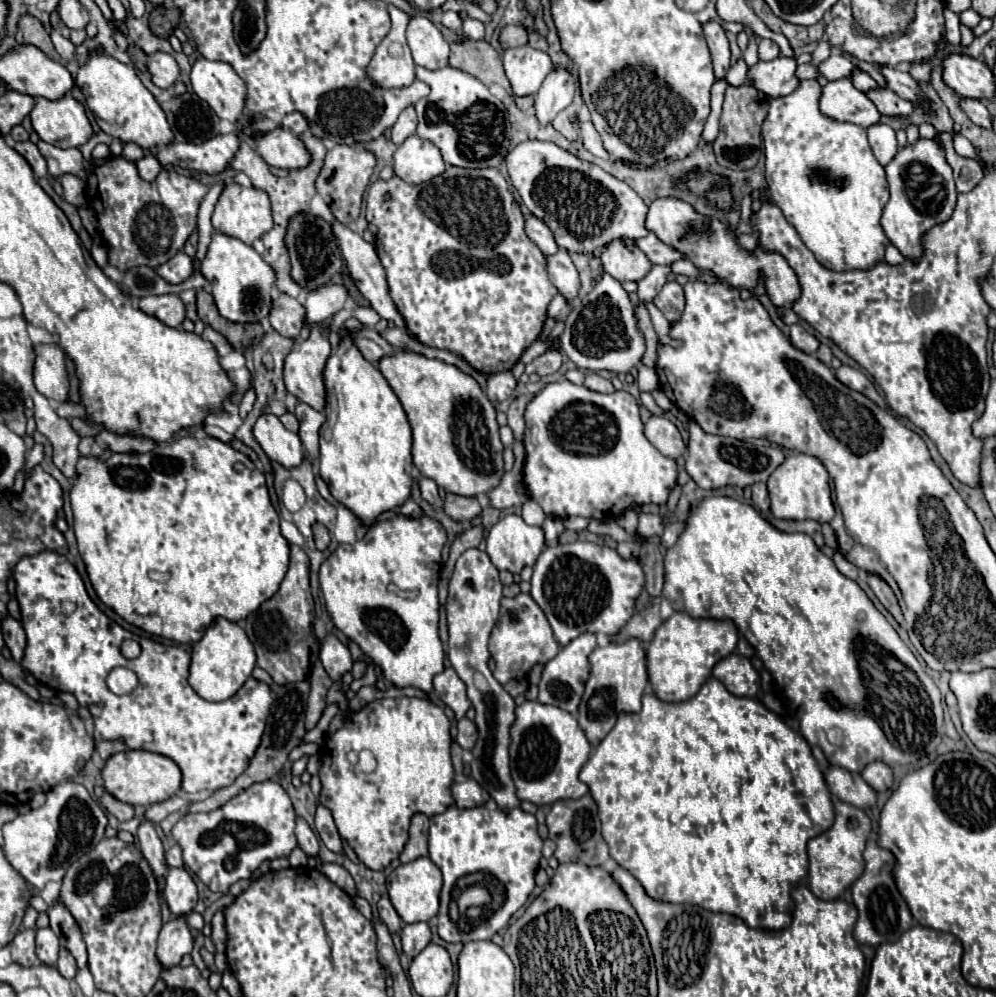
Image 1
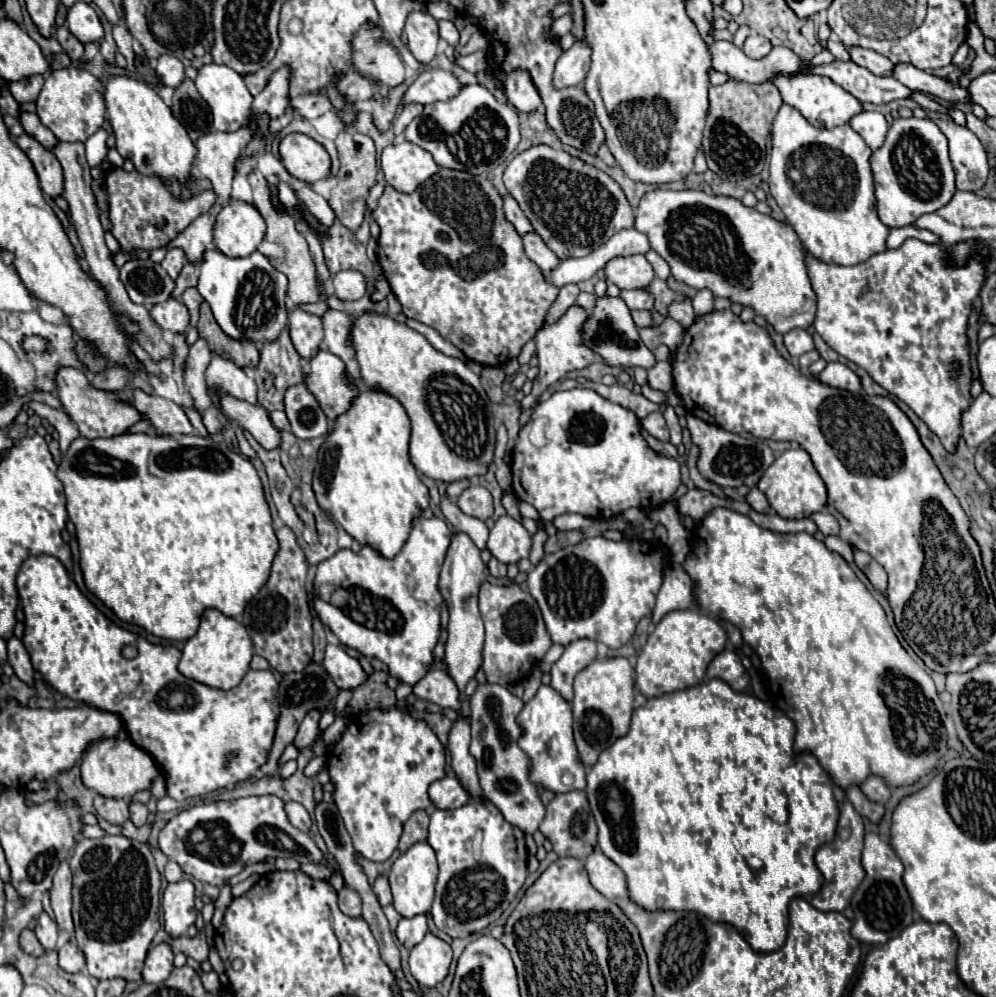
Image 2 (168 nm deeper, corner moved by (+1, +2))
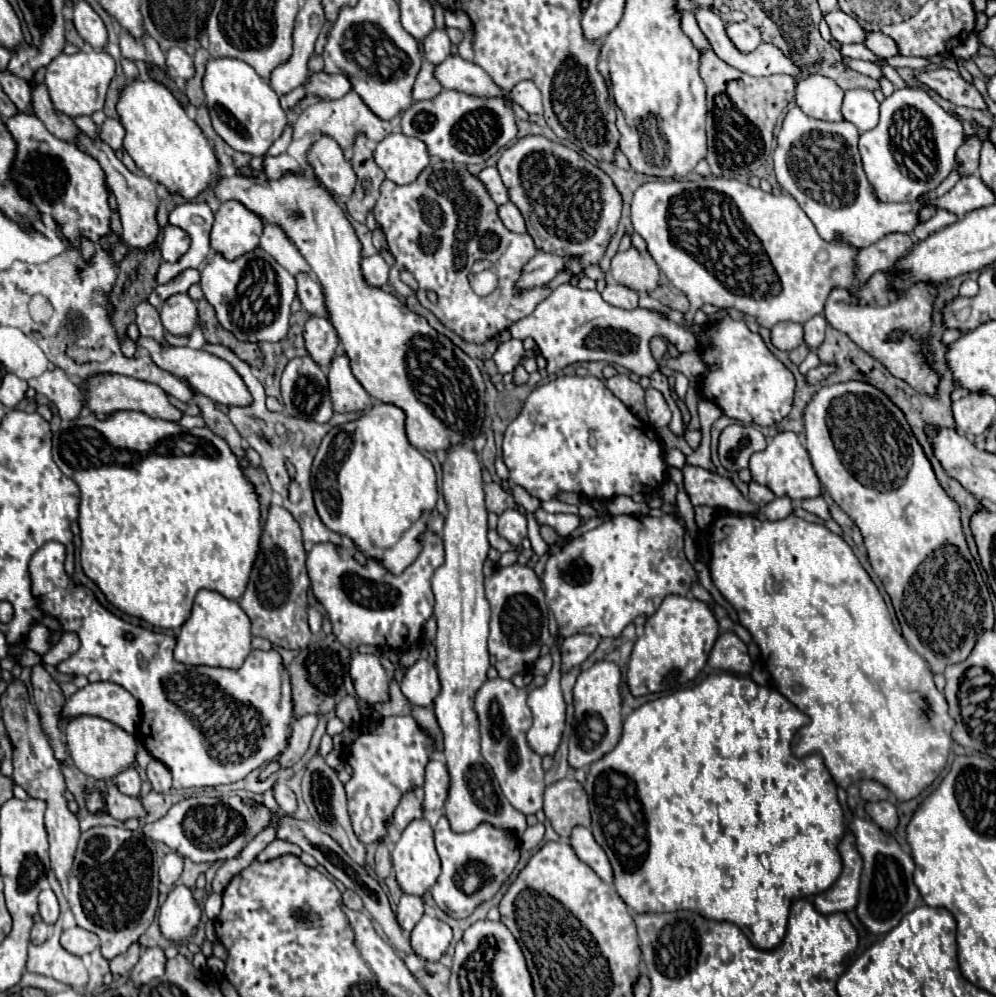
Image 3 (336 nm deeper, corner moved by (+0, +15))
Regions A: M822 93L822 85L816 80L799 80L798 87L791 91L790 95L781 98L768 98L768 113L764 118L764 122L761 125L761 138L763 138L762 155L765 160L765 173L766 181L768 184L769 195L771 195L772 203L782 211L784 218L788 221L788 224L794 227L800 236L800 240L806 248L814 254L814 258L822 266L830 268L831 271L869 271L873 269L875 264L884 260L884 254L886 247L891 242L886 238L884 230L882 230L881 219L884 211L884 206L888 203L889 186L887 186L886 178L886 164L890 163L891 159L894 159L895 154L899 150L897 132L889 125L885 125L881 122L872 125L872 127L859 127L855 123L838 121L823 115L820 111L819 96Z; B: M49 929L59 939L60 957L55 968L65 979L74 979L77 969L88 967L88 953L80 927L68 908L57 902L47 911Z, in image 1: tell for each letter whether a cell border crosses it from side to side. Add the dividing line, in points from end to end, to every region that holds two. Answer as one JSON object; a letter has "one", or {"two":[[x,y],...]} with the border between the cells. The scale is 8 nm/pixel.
{"A":{"two":[[867,128],[866,140],[869,143],[870,150],[884,167]]},"B":{"two":[[59,946],[63,946],[69,952],[77,968]]}}

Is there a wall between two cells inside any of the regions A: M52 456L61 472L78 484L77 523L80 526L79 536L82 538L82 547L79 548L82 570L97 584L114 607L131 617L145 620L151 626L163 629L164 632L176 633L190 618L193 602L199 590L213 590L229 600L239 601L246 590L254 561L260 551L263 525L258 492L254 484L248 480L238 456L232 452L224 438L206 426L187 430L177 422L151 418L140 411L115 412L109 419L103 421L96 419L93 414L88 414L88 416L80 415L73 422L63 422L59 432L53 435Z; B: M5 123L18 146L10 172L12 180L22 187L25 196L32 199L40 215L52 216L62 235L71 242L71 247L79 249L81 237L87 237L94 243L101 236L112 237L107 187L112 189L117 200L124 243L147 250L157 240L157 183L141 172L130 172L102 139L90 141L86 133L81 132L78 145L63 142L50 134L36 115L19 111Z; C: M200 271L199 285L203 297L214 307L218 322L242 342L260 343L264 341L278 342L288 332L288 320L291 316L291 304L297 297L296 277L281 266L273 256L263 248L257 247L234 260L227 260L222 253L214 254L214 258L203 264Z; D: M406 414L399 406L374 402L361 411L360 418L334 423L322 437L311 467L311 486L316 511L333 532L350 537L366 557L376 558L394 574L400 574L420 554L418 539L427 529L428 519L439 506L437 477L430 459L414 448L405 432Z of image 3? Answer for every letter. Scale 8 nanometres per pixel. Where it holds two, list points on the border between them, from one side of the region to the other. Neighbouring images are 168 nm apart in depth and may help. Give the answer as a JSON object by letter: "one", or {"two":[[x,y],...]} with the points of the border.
{"A":"one","B":{"two":[[78,146],[99,164],[107,186]]},"C":"one","D":"one"}

